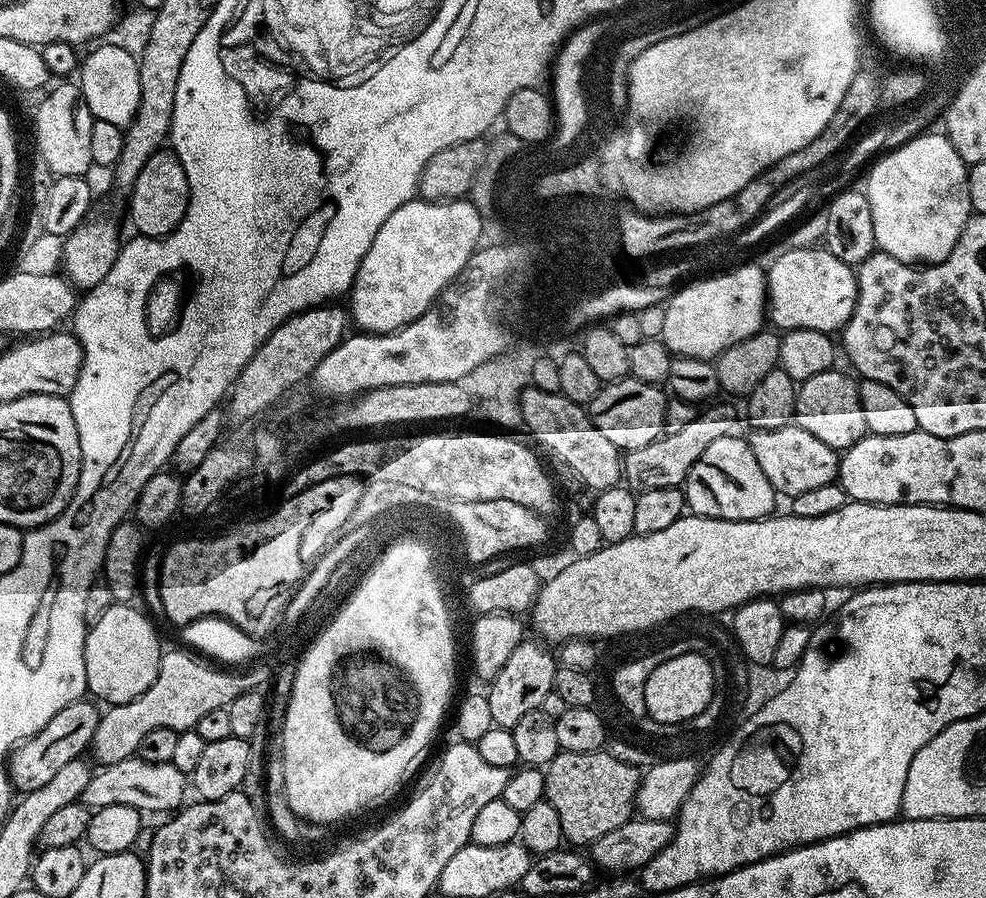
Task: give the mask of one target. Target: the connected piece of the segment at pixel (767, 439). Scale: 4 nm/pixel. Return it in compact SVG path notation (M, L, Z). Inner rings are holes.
M789 422L781 428L756 428L753 433L753 436L747 437L747 442L754 450L766 478L781 497L793 498L818 486L837 483L841 453L826 446L822 438L814 438L814 434L801 428L799 423Z

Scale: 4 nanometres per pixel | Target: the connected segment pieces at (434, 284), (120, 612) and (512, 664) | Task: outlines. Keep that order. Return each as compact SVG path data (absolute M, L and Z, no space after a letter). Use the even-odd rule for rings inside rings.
M468 198L458 200L408 200L378 230L366 258L362 258L360 269L352 282L350 297L350 320L357 324L360 332L392 332L406 326L410 321L423 316L437 303L436 295L467 269L472 253L477 251L480 230L478 210Z
M112 602L105 612L90 624L84 638L88 692L97 701L105 700L105 705L108 706L125 704L138 698L138 694L145 692L154 682L154 678L158 678L162 647L160 648L160 640L156 637L156 628L138 609L131 608L132 606L128 602Z
M525 638L506 658L506 666L498 670L498 674L491 677L486 695L490 702L490 718L497 729L507 730L513 728L518 718L524 717L537 710L543 709L546 694L553 692L552 683L556 677L558 660L543 648L543 643L535 644L532 638ZM541 644L541 645L540 645Z

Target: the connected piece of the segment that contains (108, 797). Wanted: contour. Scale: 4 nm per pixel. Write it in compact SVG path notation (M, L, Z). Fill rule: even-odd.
M132 757L90 779L83 789L80 800L88 808L112 805L127 807L135 817L138 814L146 814L148 806L150 808L172 806L187 788L189 788L187 777L183 776L172 764L153 767Z

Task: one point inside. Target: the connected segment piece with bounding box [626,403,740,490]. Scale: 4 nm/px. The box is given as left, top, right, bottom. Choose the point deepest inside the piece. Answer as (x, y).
(667, 462)

